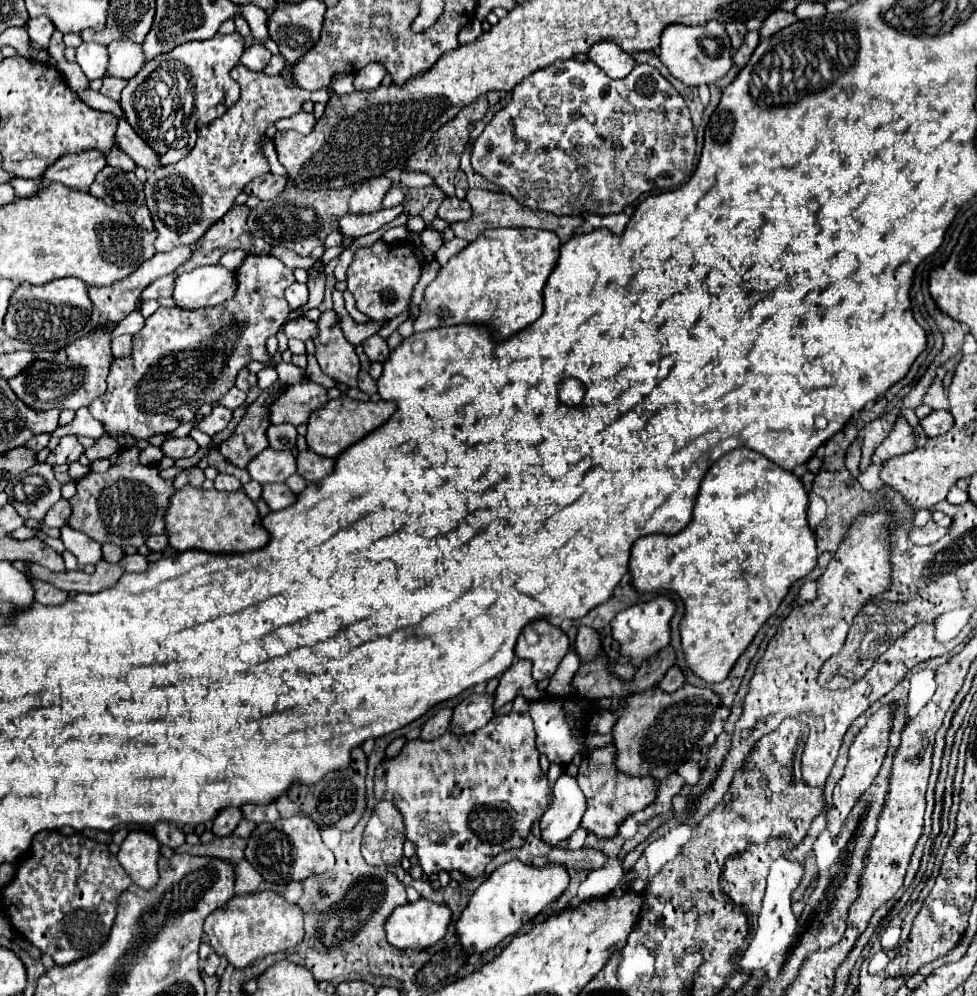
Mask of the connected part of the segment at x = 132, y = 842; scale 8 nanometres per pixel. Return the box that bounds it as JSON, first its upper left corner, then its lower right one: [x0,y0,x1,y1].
[119,831,159,889]

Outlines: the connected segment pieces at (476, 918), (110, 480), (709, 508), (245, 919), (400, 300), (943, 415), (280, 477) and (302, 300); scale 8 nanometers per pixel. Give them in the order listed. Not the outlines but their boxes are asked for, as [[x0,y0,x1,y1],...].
[[455,861,569,955],[69,447,173,547],[629,447,817,683],[205,891,303,969],[347,241,421,319],[921,411,953,437],[247,447,297,483],[285,283,307,309]]

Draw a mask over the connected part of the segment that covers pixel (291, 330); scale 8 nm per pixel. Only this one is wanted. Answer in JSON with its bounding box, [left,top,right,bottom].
[283,317,317,341]

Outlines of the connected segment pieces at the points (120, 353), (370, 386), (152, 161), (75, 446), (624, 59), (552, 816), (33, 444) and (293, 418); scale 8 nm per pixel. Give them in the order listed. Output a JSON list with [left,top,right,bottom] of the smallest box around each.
[[111,335,131,359],[357,371,377,395],[115,119,159,171],[45,435,83,465],[587,41,635,79],[541,773,585,847],[23,433,51,451],[269,377,327,427]]

